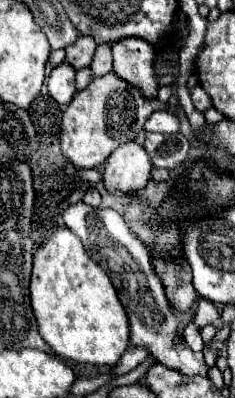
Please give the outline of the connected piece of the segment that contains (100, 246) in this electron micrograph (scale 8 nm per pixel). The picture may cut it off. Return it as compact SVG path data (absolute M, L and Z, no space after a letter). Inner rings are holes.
M84 202L72 204L64 212L64 224L82 240L90 258L100 264L106 274L112 278L112 284L118 290L120 302L124 304L128 318L130 318L130 332L132 332L132 346L146 346L150 354L154 354L160 364L170 370L176 370L184 376L208 376L208 364L202 352L194 352L184 344L178 344L178 320L170 302L166 300L164 286L156 276L148 248L136 240L124 218L112 208L92 208ZM138 274L138 282L136 282Z

